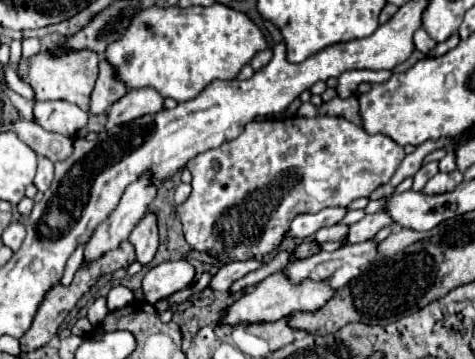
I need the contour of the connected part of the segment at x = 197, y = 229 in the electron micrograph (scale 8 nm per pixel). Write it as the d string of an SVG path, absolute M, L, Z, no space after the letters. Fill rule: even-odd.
M291 116L283 120L249 122L239 138L189 160L187 168L193 174L193 192L177 208L183 222L185 240L193 250L217 256L225 264L263 256L279 246L295 216L319 212L331 206L345 208L353 200L369 196L377 186L391 180L403 158L403 146L385 134L371 136L357 124L337 116Z

